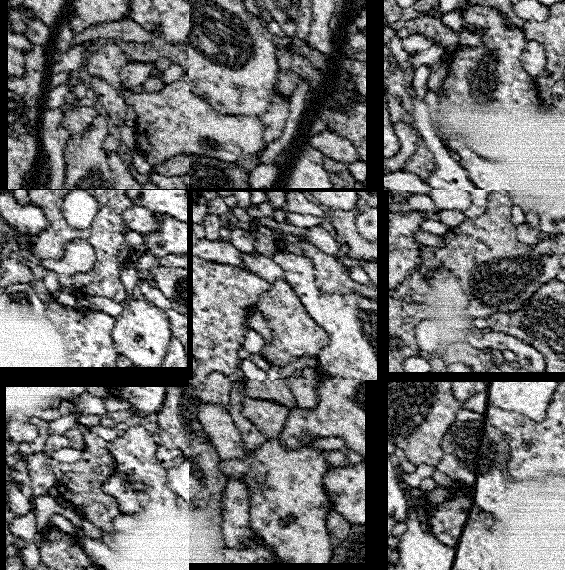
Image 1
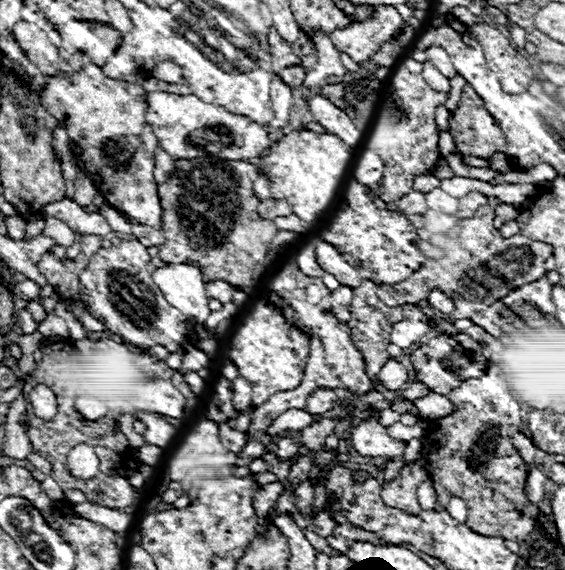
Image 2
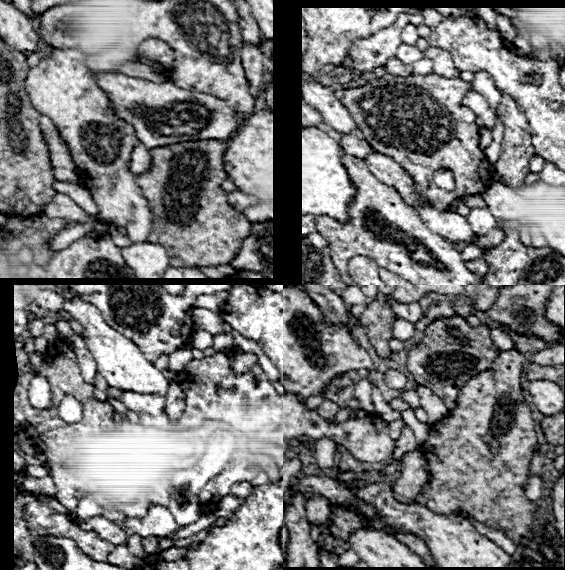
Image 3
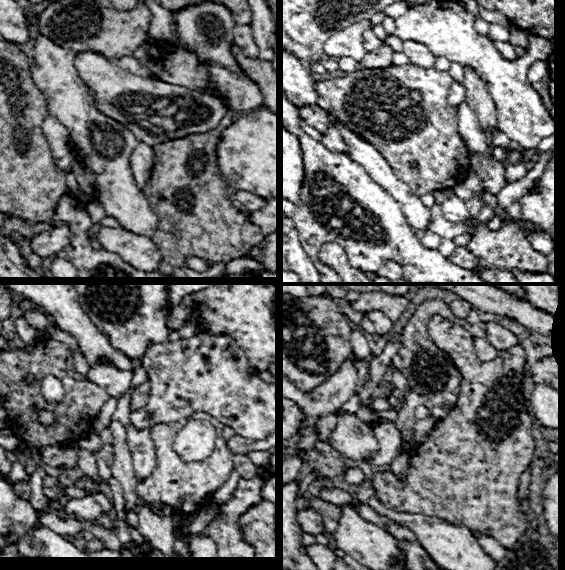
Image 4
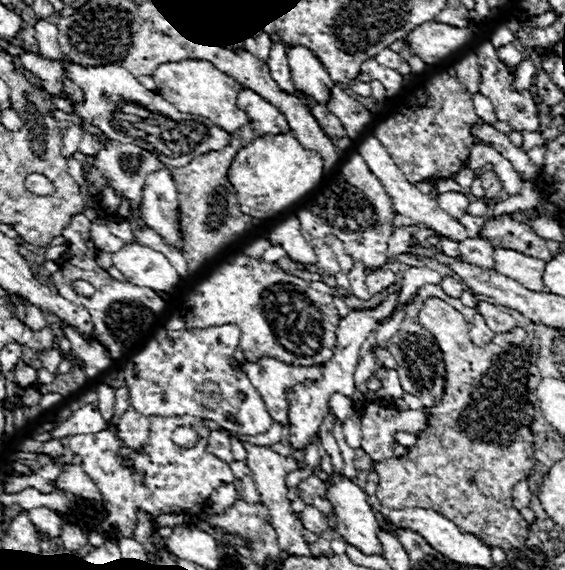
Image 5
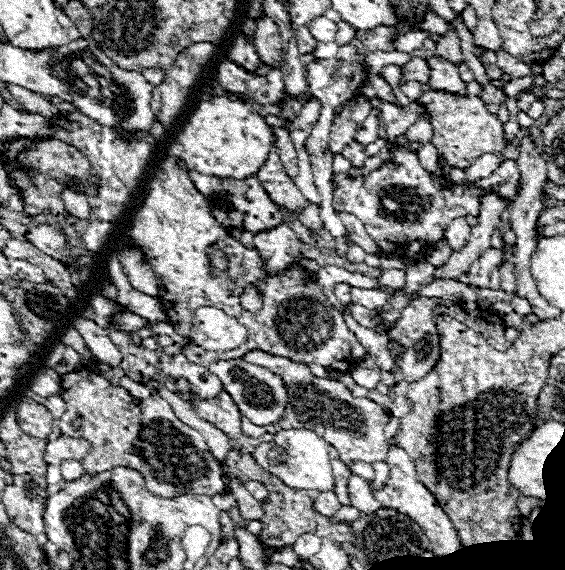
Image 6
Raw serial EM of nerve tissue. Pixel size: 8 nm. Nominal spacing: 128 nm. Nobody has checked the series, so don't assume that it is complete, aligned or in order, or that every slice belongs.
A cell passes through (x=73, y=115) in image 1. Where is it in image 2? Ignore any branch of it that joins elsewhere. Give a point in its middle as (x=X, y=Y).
(x=263, y=503)

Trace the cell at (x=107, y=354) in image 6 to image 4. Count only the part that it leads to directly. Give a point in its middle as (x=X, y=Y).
(x=210, y=373)

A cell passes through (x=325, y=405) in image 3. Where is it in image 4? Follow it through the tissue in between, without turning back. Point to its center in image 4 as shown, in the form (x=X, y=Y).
(x=327, y=424)

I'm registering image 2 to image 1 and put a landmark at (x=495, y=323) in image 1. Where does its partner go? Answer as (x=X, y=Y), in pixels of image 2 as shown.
(x=477, y=328)

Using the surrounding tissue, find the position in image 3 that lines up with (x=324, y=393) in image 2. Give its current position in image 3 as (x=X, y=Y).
(x=337, y=397)

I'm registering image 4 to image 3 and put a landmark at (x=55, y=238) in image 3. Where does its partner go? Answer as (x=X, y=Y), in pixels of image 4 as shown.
(x=58, y=236)

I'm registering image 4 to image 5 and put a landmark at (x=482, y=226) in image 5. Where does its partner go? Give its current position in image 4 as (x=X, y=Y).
(x=484, y=237)

